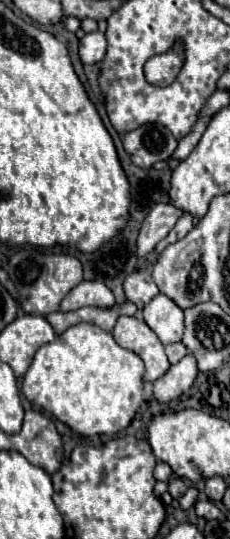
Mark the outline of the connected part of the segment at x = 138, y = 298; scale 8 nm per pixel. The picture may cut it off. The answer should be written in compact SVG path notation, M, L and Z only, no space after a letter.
M138 270L126 276L124 292L126 292L126 298L142 310L142 306L146 306L146 302L150 302L160 290L146 270Z

